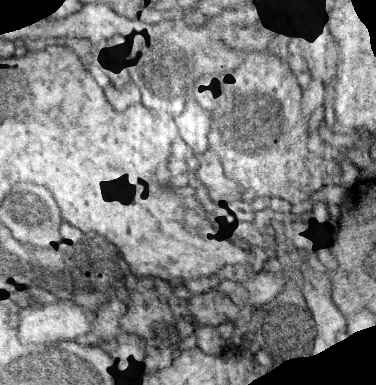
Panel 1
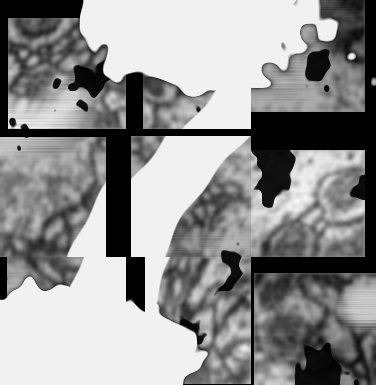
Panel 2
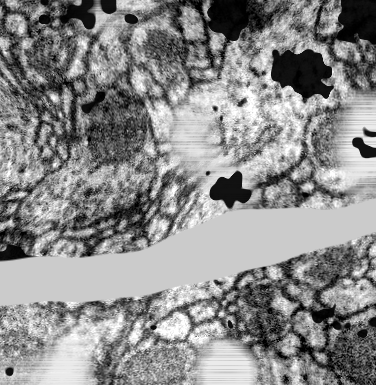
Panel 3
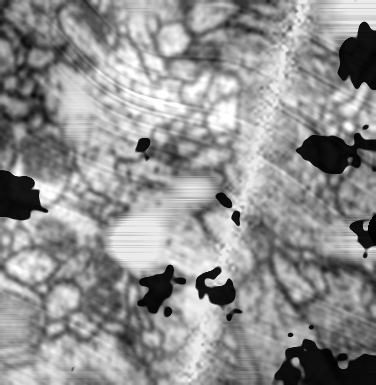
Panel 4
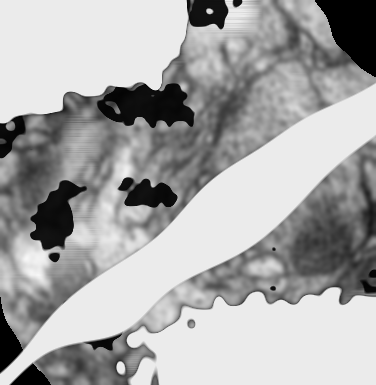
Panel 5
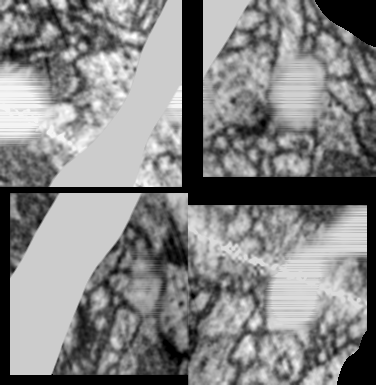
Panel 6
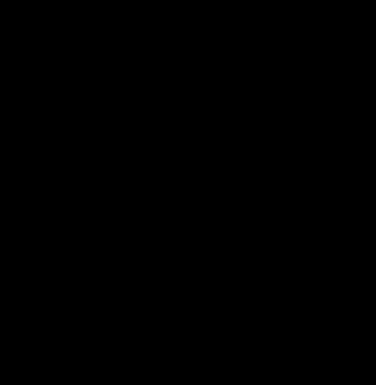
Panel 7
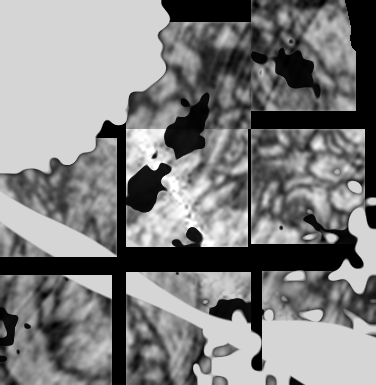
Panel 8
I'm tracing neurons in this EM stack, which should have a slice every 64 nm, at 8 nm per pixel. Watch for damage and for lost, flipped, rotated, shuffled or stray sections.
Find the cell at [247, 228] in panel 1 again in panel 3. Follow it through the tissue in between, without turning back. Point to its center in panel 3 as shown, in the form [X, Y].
[157, 228]

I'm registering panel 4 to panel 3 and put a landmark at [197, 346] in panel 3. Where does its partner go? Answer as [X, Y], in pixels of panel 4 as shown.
[178, 334]

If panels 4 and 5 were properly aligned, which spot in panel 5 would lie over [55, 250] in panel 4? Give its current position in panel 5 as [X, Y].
[23, 167]

